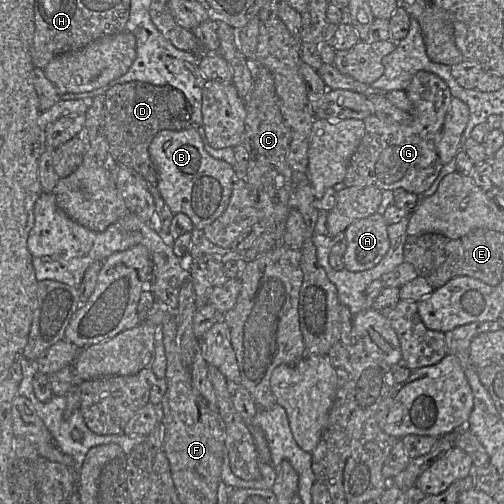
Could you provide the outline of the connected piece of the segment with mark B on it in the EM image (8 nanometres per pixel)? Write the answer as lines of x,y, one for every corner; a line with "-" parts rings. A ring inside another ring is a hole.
194,127
160,131
148,150
158,173
160,194
174,215
183,213
192,220
194,228
204,230
223,214
236,179
235,171
230,164
212,157
205,150

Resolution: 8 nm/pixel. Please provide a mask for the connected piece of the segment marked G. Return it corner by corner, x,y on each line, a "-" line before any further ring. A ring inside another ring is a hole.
419,71
405,92
413,106
411,123
389,122
376,115
364,119
364,135
351,157
344,179
347,187
372,186
382,191
403,189
421,195
438,177
444,165
440,161
437,145
453,98
451,91
446,82
436,74

